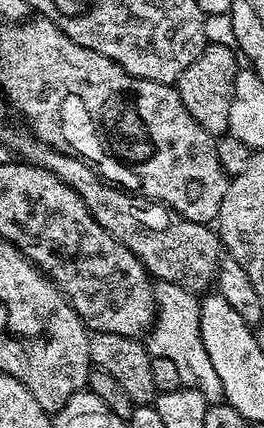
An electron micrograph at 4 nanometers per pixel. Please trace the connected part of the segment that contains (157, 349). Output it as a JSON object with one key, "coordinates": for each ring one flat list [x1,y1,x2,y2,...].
{"coordinates":[[157,281,154,286,154,297,156,299,156,320,152,324,152,329,146,335,146,345,149,354,153,358,170,357,176,367,178,367,178,376,180,377,181,387,197,390,199,394,210,404,215,404,224,396,222,388,222,379,218,376,218,371,214,368,210,356,206,353,206,346,202,344,198,334,192,335,192,338,179,344,178,348,167,350,160,343,160,333,167,328,171,322,192,322,199,323,200,320,200,298,191,290,184,290,178,284]]}

